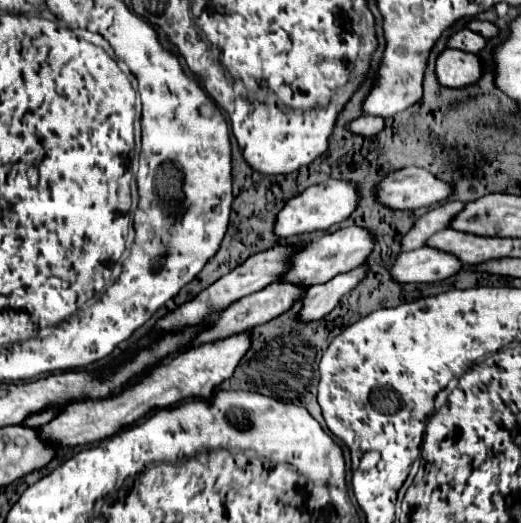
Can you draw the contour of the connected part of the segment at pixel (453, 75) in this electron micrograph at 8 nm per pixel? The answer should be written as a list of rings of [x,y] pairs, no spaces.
[[[449,48],[437,58],[437,80],[449,88],[465,88],[483,76],[483,60],[479,54]]]

